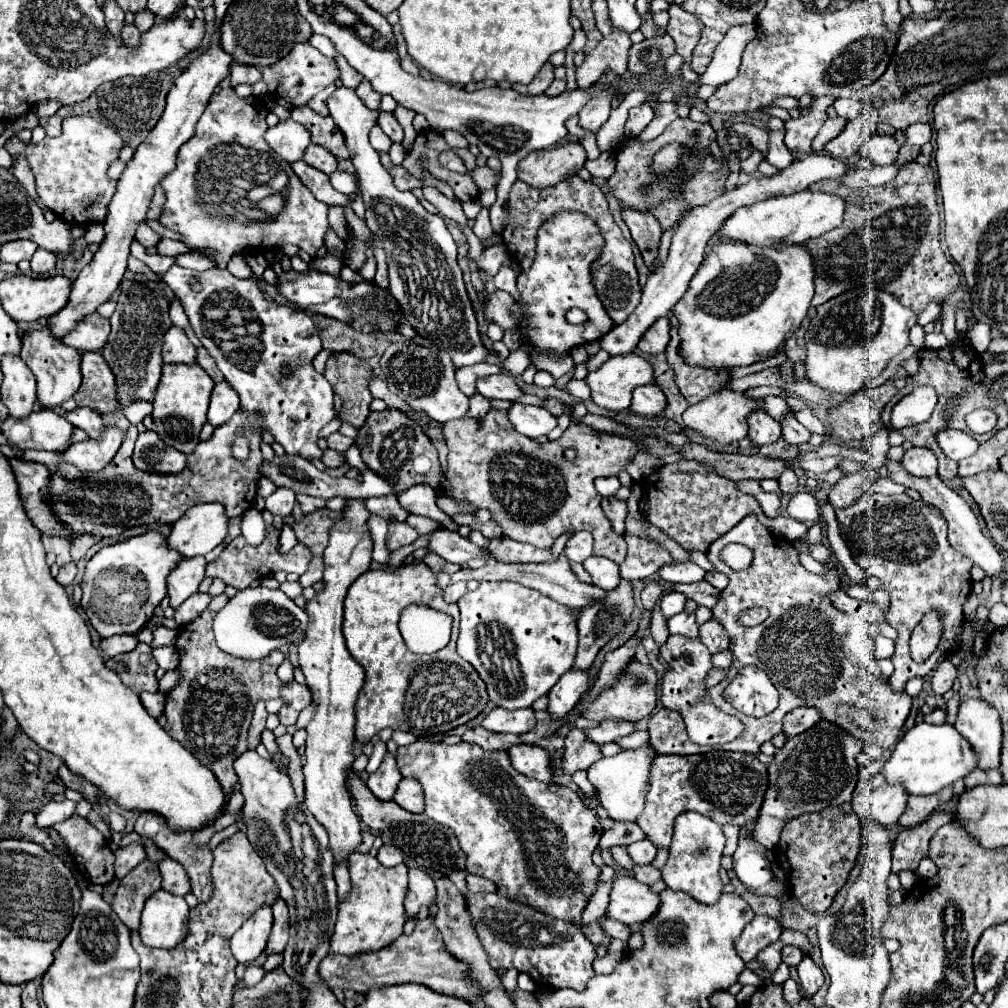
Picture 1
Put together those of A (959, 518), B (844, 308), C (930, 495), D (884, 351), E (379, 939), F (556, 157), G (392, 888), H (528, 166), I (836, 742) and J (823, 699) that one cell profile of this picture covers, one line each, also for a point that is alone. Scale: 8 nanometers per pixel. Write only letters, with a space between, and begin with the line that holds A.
A C
B D
E G
F H
I
J

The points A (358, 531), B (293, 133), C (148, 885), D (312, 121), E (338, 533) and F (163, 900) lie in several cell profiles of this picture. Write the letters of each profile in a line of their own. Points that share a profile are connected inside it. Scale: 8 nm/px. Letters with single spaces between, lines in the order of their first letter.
A E
B
C
D
F

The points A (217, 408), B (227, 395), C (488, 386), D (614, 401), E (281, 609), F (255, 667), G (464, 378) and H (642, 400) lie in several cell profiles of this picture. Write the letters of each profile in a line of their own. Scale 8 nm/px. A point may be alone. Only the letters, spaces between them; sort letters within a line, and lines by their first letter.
A B
C
D
E
F
G
H

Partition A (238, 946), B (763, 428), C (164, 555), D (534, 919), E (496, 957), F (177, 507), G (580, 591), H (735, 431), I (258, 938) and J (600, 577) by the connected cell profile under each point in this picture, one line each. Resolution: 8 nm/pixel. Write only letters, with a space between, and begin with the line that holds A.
A I
B
C
D E
F
G
H
J

